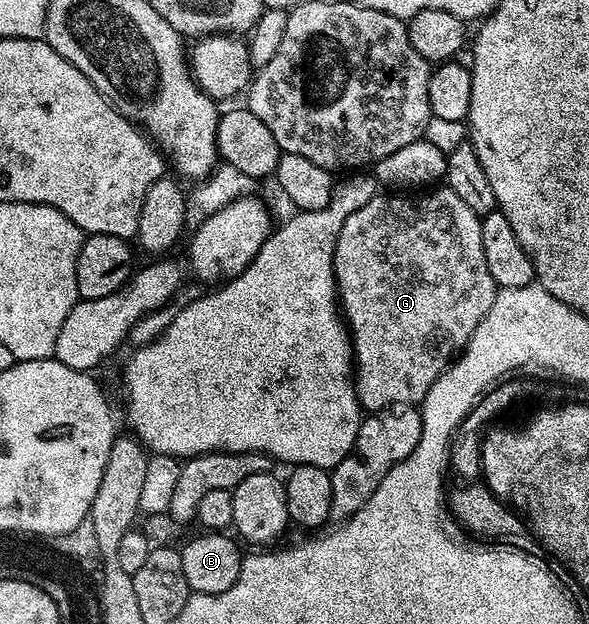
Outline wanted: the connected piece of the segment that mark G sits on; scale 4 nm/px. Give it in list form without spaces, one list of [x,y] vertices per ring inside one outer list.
[[[435,187],[418,195],[395,196],[399,197],[377,195],[369,199],[365,207],[357,207],[357,211],[349,213],[339,226],[335,244],[335,285],[339,289],[341,313],[347,322],[351,351],[355,355],[355,394],[359,397],[360,406],[367,411],[392,409],[394,405],[418,406],[422,403],[431,384],[452,364],[453,358],[466,345],[473,331],[477,331],[477,323],[481,323],[489,307],[493,307],[497,292],[493,275],[489,275],[489,267],[485,263],[485,250],[481,244],[481,217],[469,209],[461,196],[455,195],[448,187]]]

